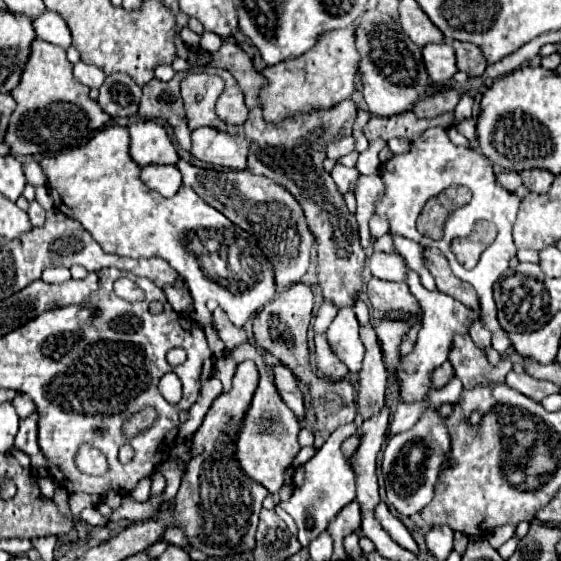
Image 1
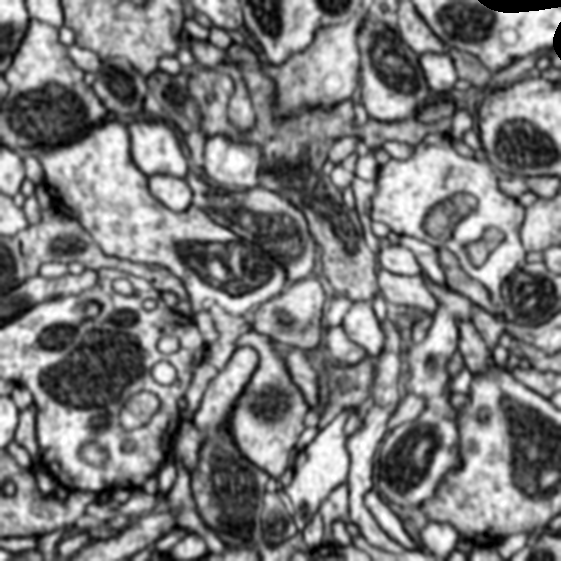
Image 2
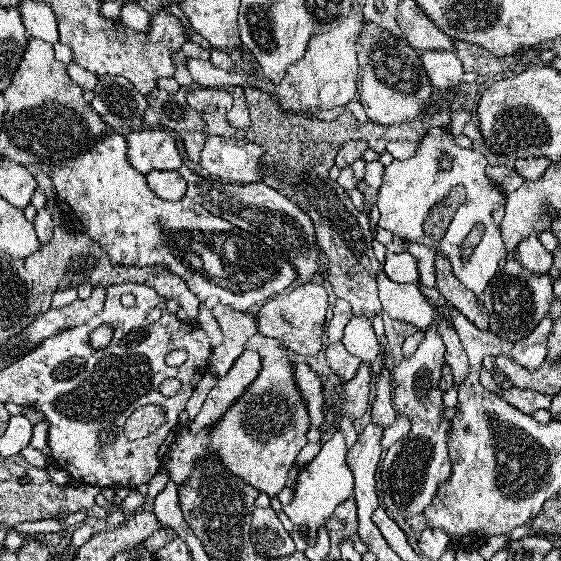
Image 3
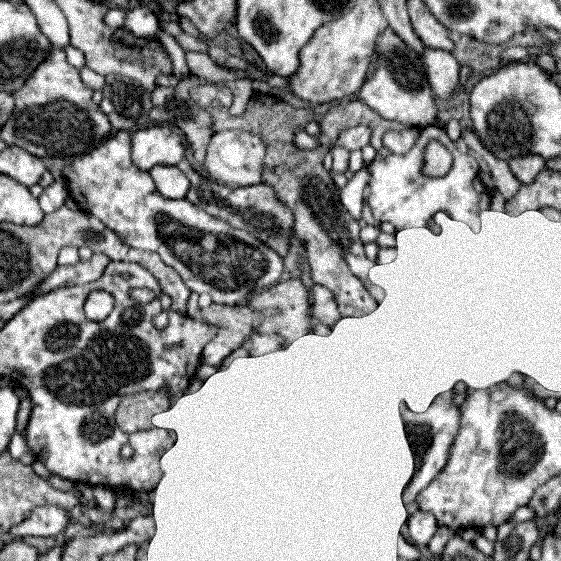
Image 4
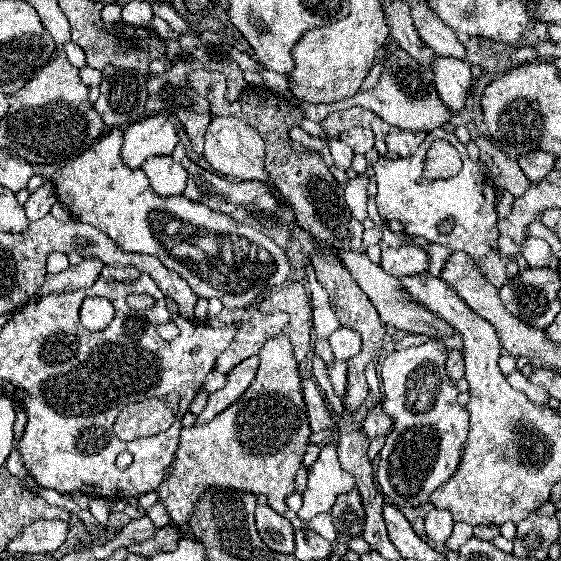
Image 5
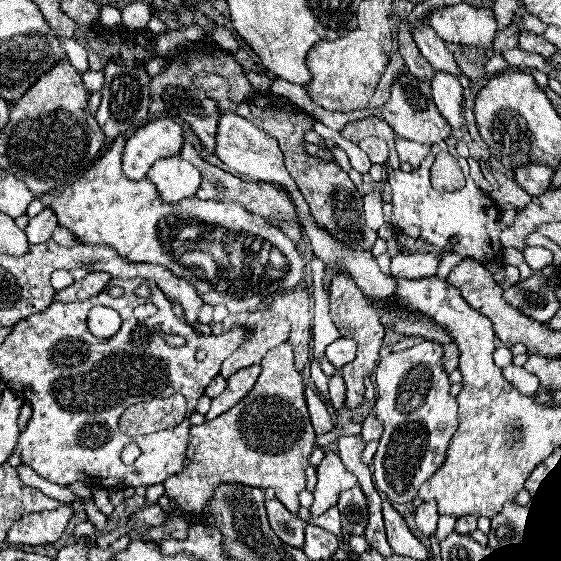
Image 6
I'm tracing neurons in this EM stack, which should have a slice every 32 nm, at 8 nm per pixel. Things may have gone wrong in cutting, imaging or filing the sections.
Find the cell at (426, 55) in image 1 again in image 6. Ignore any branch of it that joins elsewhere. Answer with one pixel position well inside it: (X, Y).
(448, 93)

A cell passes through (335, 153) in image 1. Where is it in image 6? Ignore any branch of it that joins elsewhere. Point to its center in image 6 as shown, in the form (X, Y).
(378, 150)

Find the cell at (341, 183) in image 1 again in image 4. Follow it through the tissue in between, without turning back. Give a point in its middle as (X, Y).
(341, 159)

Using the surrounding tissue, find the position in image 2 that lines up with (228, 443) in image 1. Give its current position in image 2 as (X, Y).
(231, 426)

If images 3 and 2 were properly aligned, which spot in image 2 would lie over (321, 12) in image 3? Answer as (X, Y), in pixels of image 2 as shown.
(327, 3)

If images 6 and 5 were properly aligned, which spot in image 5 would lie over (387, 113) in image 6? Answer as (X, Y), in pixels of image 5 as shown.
(377, 102)

